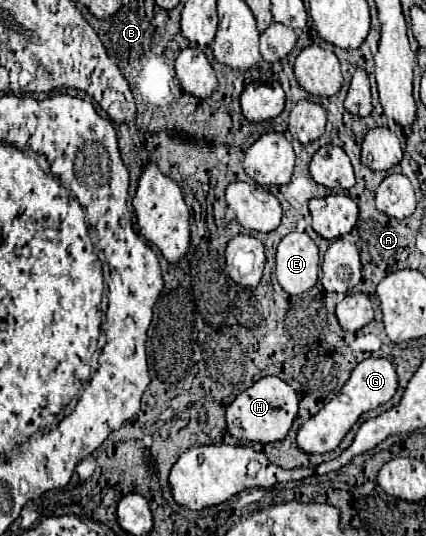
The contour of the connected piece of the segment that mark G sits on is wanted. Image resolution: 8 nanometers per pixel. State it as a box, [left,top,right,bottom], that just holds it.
[296,359,398,455]

